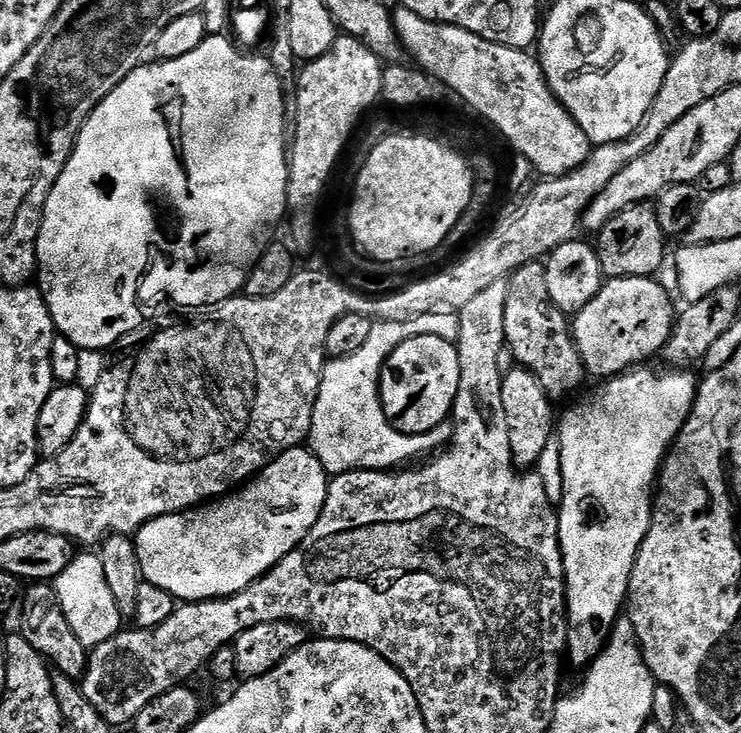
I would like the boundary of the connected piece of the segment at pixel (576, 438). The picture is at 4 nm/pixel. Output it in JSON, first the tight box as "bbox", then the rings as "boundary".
{"bbox":[558,366,698,666],"boundary":[[[640,366],[635,370],[629,370],[619,376],[613,376],[604,384],[592,397],[589,398],[585,404],[576,404],[572,409],[569,410],[568,416],[559,417],[558,420],[558,444],[560,440],[560,480],[564,483],[564,497],[558,500],[558,515],[560,518],[560,553],[564,559],[564,603],[566,605],[566,615],[568,618],[568,647],[566,649],[567,659],[573,660],[576,664],[581,664],[581,666],[587,665],[589,662],[596,659],[603,650],[604,645],[608,643],[608,637],[612,635],[612,629],[615,628],[617,620],[621,619],[622,609],[626,604],[626,597],[628,594],[628,583],[630,582],[630,574],[634,570],[634,562],[636,561],[636,555],[638,550],[642,546],[642,542],[646,538],[646,534],[650,530],[650,522],[652,521],[652,502],[654,499],[654,489],[656,486],[657,479],[660,475],[660,466],[664,463],[664,457],[669,448],[672,447],[672,443],[675,442],[676,436],[682,430],[682,426],[686,422],[686,418],[690,414],[690,410],[694,406],[694,398],[696,397],[696,389],[698,387],[697,377],[692,377],[693,373],[688,370],[663,370],[664,372],[651,372],[648,366]]]}

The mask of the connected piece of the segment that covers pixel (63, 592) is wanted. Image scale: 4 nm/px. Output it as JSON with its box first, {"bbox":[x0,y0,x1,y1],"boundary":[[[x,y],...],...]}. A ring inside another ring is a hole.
{"bbox":[54,555,122,650],"boundary":[[[73,555],[70,566],[66,566],[66,570],[62,570],[62,574],[56,577],[54,587],[62,614],[66,614],[66,622],[70,622],[70,630],[78,634],[89,650],[114,638],[122,630],[118,602],[114,602],[114,590],[110,590],[110,582],[106,582],[106,570],[102,570],[99,555]]]}

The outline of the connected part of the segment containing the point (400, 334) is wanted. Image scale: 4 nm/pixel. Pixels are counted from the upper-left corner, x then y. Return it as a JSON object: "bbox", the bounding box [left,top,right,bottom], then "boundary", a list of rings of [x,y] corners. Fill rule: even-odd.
{"bbox":[307,311,460,477],"boundary":[[[455,311],[426,312],[421,316],[409,316],[406,320],[382,320],[373,323],[366,343],[358,346],[354,354],[329,359],[320,373],[318,398],[314,402],[312,425],[307,443],[310,450],[322,462],[329,477],[341,476],[343,472],[361,470],[392,470],[403,460],[410,460],[422,452],[430,452],[447,445],[449,433],[444,430],[423,432],[408,436],[394,430],[386,418],[380,401],[380,375],[390,354],[402,342],[415,336],[437,336],[453,342],[458,338],[460,317]]]}

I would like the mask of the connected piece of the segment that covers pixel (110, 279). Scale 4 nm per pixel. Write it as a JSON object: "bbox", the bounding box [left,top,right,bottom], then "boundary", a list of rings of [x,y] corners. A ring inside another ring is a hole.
{"bbox":[36,35,290,352],"boundary":[[[209,35],[200,43],[198,50],[190,50],[190,54],[182,54],[182,58],[151,62],[152,64],[141,63],[92,111],[82,126],[72,157],[44,204],[44,221],[40,223],[40,237],[36,239],[38,280],[41,280],[39,283],[56,323],[56,331],[76,348],[95,352],[108,350],[111,344],[118,343],[127,332],[128,335],[135,333],[145,323],[144,304],[159,296],[169,296],[180,310],[209,308],[212,304],[231,300],[243,289],[258,258],[273,243],[275,236],[272,235],[280,220],[282,224],[288,210],[290,156],[283,144],[285,90],[267,55],[252,55],[256,54],[245,54],[227,35]]]}

